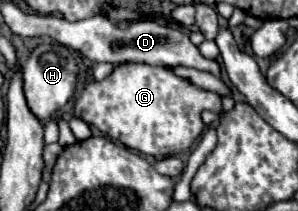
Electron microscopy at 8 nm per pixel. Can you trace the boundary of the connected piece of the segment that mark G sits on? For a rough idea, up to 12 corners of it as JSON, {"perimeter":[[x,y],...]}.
{"perimeter":[[122,63],[76,115],[144,155],[190,149],[220,95]]}

